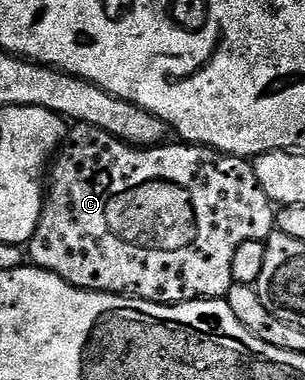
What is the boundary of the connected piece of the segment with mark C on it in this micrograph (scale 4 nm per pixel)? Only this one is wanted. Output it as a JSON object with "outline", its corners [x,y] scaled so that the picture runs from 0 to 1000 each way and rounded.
{"outline":[[[252,326],[220,342],[203,389],[180,405],[164,434],[164,463],[151,476],[144,542],[125,576],[125,597],[89,639],[85,666],[102,695],[190,724],[216,745],[259,761],[292,761],[298,771],[387,771],[397,782],[449,782],[469,792],[502,792],[521,803],[590,803],[600,792],[744,784],[761,737],[767,668],[810,634],[869,637],[905,603],[908,553],[879,526],[872,503],[833,461],[826,424],[797,413],[757,413],[751,403],[715,403],[705,392],[672,392],[666,382],[574,376],[528,379],[521,387],[436,387],[410,382],[384,361],[364,361],[321,334]]]}

